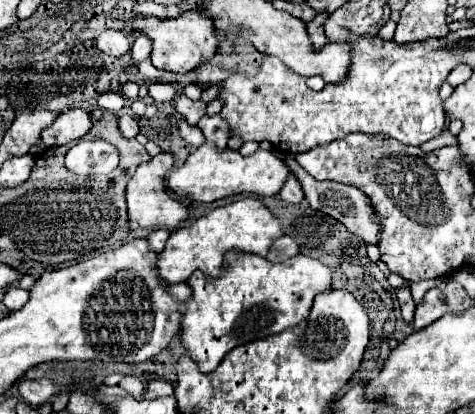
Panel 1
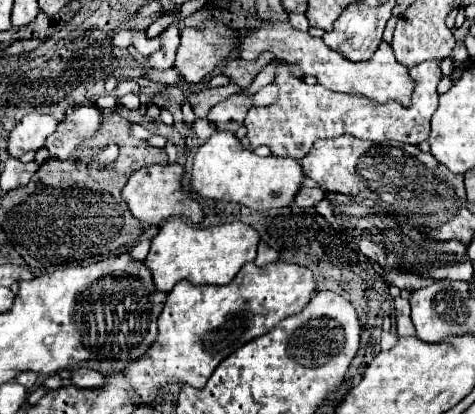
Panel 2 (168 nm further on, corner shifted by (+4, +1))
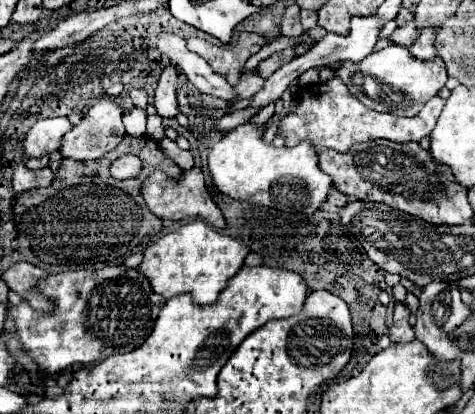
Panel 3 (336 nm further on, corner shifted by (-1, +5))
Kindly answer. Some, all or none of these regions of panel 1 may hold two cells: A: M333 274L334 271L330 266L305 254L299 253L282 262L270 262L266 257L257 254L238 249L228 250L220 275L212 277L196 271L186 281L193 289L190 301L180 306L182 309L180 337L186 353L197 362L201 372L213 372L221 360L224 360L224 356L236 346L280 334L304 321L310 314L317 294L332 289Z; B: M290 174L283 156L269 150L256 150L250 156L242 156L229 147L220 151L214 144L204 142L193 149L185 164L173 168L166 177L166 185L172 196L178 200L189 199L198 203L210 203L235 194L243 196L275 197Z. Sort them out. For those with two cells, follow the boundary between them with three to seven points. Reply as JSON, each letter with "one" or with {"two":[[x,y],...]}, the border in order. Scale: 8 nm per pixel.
{"A":"one","B":"one"}

